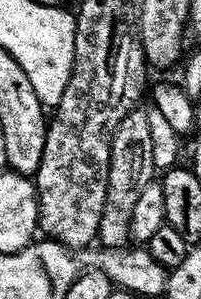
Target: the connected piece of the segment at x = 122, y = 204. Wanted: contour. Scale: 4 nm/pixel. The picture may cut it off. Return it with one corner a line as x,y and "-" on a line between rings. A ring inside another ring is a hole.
130,111
117,125
111,138
111,156
109,157
109,181
105,193
105,209
101,213
101,225
98,242
107,249
123,249
131,239
133,205
141,198
145,185
156,178
157,168
153,165
153,137
149,137
149,117
147,111

